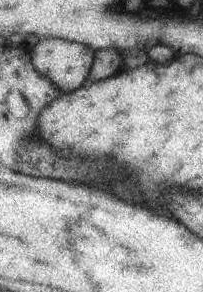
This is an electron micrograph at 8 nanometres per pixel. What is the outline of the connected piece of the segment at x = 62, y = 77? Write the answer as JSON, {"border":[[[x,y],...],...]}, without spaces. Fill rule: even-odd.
{"border":[[[60,38],[39,39],[35,45],[30,46],[28,52],[34,57],[34,69],[38,69],[40,75],[46,76],[60,93],[71,92],[85,83],[94,57],[93,48]]]}

